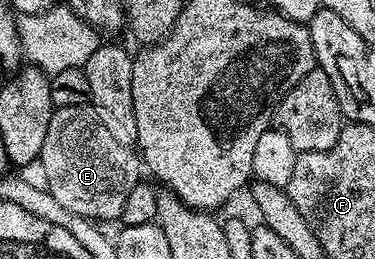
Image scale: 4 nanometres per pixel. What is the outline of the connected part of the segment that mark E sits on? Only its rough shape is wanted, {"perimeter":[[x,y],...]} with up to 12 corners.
{"perimeter":[[92,103],[54,108],[39,165],[59,206],[116,221],[138,153]]}

